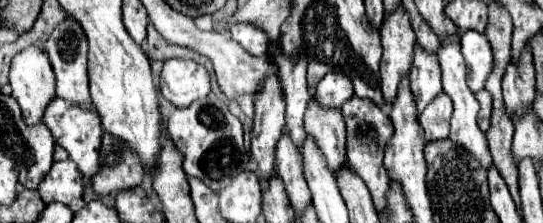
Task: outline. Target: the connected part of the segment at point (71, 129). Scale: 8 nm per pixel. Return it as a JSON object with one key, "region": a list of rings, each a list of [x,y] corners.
{"region":[[[56,97],[56,99],[52,99],[50,107],[46,109],[42,121],[50,129],[54,141],[68,151],[70,159],[76,163],[76,167],[84,179],[90,179],[92,175],[96,175],[100,171],[98,151],[100,151],[100,141],[102,141],[102,127],[100,127],[100,119],[94,111],[82,111],[82,109],[78,109],[78,105],[66,103],[64,99]]]}

